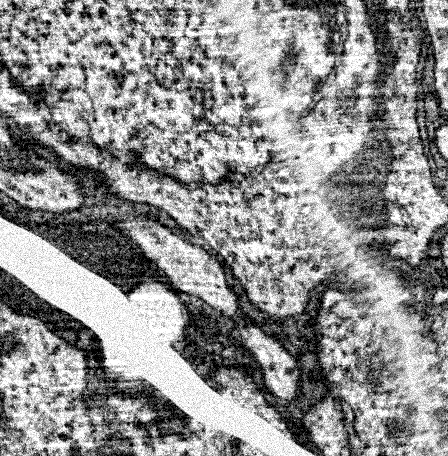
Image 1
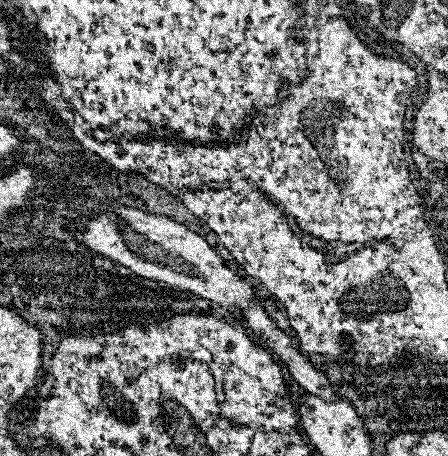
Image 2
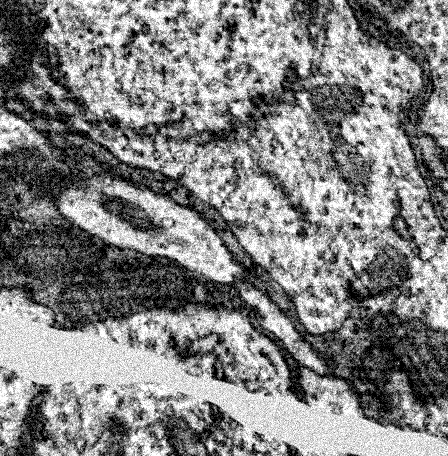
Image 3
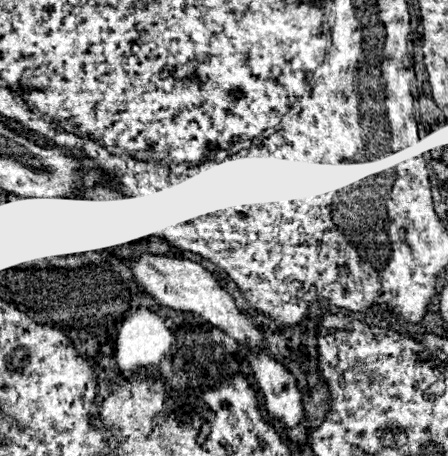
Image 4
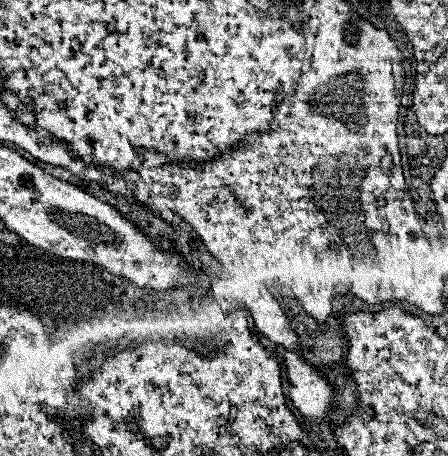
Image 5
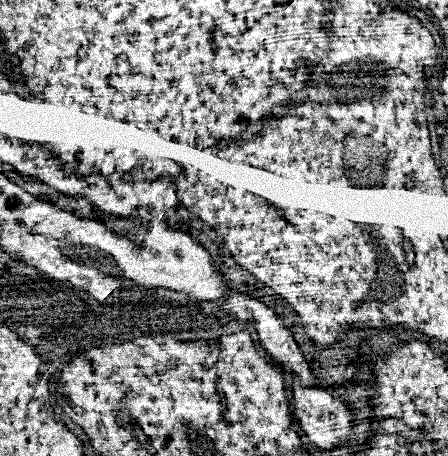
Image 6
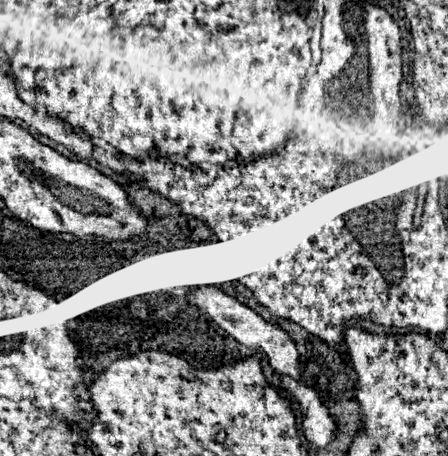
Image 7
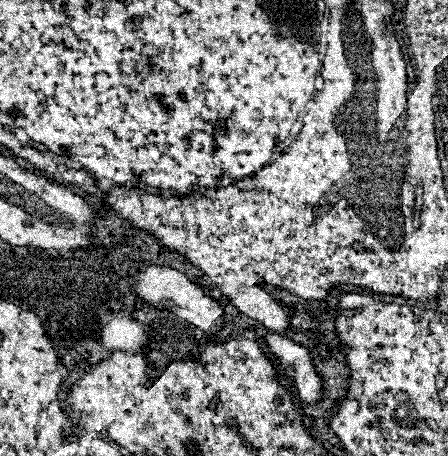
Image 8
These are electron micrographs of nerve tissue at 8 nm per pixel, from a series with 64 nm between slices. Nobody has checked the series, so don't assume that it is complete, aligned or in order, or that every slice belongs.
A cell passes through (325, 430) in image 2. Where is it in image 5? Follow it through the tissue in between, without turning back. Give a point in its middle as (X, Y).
(309, 392)

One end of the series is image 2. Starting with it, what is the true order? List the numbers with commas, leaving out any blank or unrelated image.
2, 3, 6, 5, 7, 8, 4, 1

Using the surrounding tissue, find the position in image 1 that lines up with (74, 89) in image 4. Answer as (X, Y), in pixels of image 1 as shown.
(95, 94)

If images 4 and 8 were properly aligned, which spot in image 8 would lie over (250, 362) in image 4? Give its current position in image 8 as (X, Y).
(261, 334)

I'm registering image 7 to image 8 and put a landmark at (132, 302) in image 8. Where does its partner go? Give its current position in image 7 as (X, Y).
(163, 306)

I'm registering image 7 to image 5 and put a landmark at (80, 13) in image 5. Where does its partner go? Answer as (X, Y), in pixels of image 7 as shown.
(81, 7)

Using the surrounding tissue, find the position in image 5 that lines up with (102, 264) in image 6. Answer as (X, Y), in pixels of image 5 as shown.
(116, 242)

